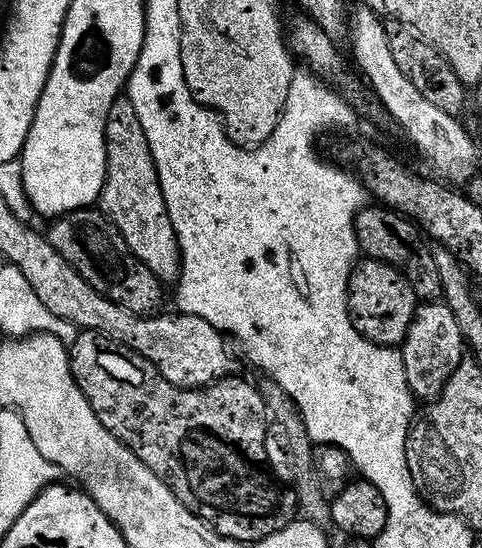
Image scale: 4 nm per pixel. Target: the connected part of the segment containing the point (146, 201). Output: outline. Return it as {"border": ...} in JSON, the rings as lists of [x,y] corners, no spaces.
{"border":[[[119,98],[112,102],[106,119],[106,173],[102,193],[96,201],[97,207],[120,230],[124,242],[128,242],[133,254],[156,278],[163,282],[177,281],[178,272],[182,269],[182,255],[178,249],[176,230],[172,230],[172,218],[166,213],[164,194],[160,190],[160,178],[156,174],[156,162],[152,158],[152,150],[148,146],[148,138],[144,136],[144,126],[140,126],[140,118],[136,114],[136,106],[129,98]]]}

